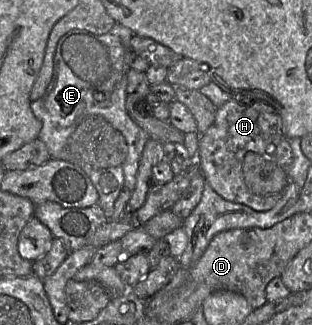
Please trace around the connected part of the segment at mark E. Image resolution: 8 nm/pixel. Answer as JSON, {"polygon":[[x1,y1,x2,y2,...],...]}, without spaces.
{"polygon":[[115,23,110,31,104,34,93,34,86,30,74,29,64,34,58,41,54,55,54,74,46,93,39,99,31,101,31,109,37,119,42,123,38,139,45,143,52,159,63,159,69,136,75,131,82,119,87,115,100,115,106,119,126,140,128,147,127,157,121,166,107,169,95,169,88,164,80,166,89,177,98,192,98,204,107,219,111,219,114,203,121,190,125,187,131,192,136,186,136,177,139,161,147,140,148,134,138,126,129,116,125,101,127,97,126,72,130,69,130,56,133,53,130,45,134,33,127,27]]}

